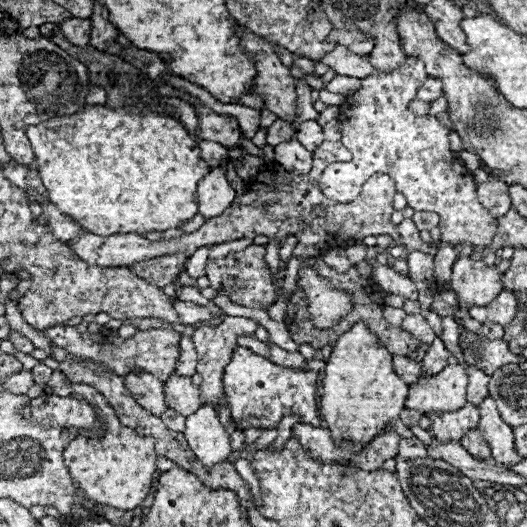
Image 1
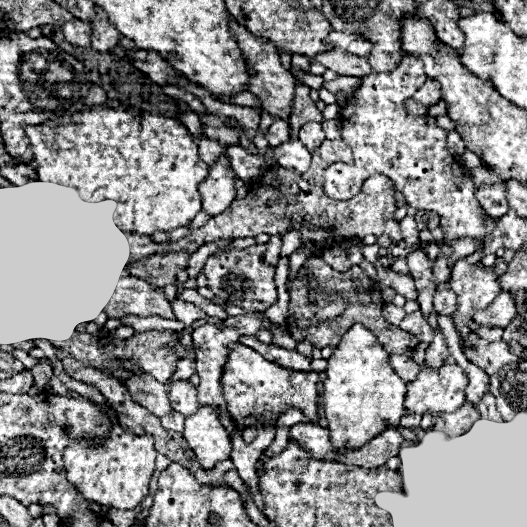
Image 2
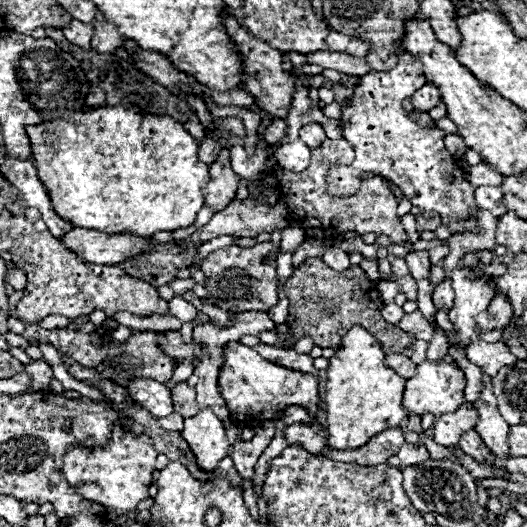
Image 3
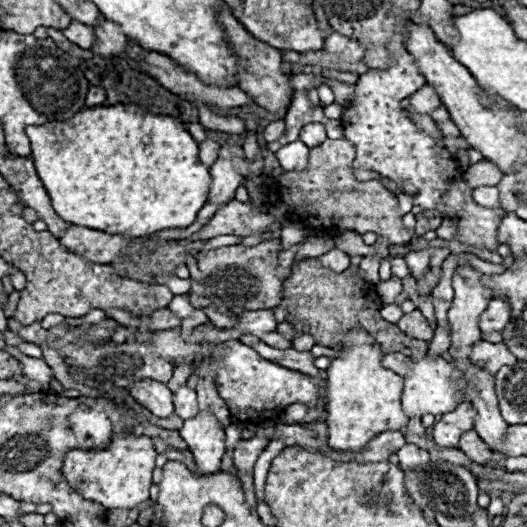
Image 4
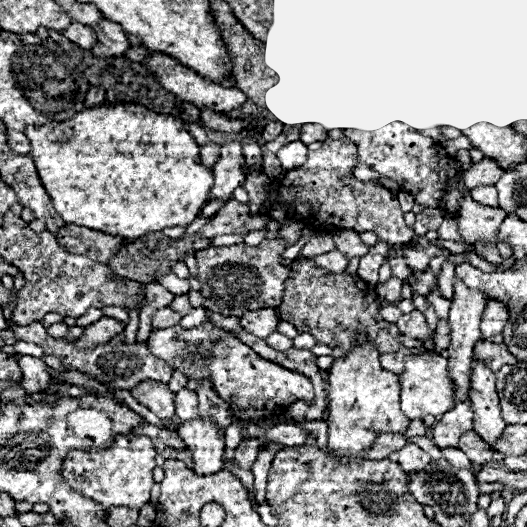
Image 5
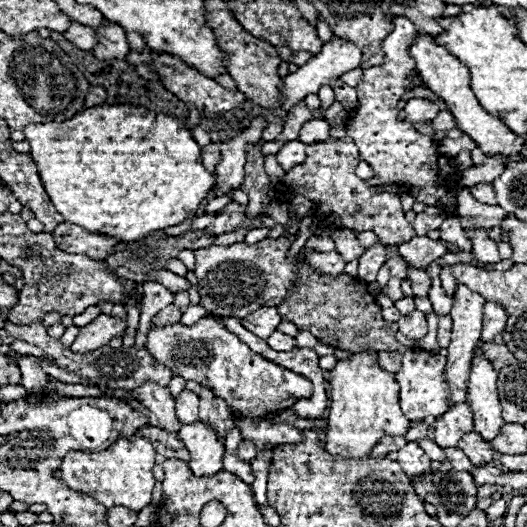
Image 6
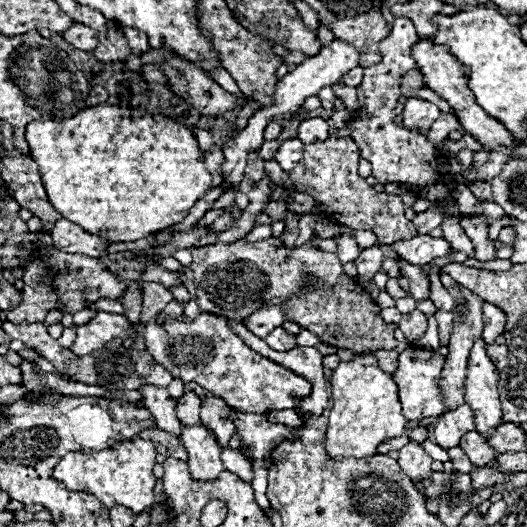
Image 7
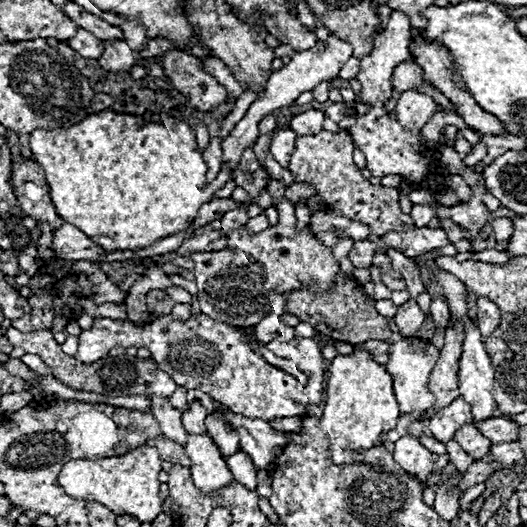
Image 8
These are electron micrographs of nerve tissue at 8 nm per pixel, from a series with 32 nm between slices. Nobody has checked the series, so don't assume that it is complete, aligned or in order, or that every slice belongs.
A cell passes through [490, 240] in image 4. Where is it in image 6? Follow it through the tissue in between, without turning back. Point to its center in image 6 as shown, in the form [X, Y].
[473, 215]

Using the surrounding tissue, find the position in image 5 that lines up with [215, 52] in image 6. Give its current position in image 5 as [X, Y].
[215, 52]

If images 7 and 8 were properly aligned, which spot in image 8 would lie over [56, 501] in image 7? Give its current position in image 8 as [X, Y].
[61, 508]

